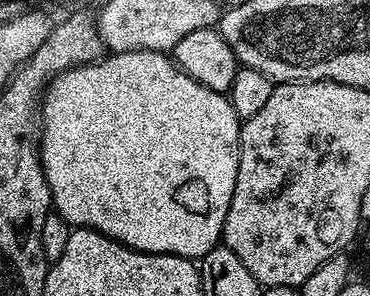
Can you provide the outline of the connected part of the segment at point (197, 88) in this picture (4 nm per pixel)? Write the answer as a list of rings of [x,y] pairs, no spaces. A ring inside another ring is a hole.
[[[119,51],[107,54],[96,63],[84,63],[69,67],[57,75],[42,92],[40,100],[40,142],[38,156],[42,158],[44,177],[48,181],[50,202],[53,210],[71,228],[90,227],[131,247],[134,251],[143,251],[149,255],[175,255],[191,261],[201,260],[213,247],[219,246],[222,238],[224,217],[228,217],[228,205],[236,189],[238,172],[238,142],[242,132],[242,123],[238,114],[232,109],[226,95],[216,93],[200,81],[188,77],[174,62],[169,54],[161,51]]]

